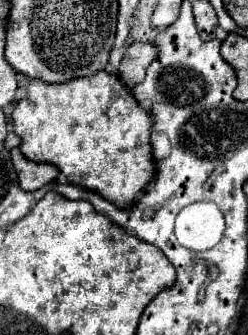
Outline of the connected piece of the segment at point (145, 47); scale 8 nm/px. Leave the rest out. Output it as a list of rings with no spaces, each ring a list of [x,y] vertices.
[[[135,41],[125,49],[125,57],[119,67],[119,77],[127,85],[137,85],[143,81],[147,67],[157,57],[157,47],[153,41]]]

